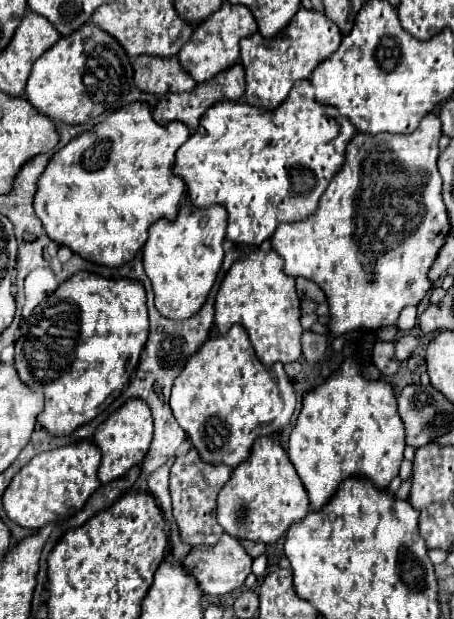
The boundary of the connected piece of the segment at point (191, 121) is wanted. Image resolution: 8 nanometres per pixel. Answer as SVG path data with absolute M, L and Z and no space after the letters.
M235 64L229 70L219 72L215 78L211 78L211 80L207 80L203 84L197 84L193 92L187 92L187 94L167 94L167 96L163 96L159 100L159 104L155 106L155 110L153 110L153 120L159 126L167 126L169 122L179 120L179 122L183 122L189 128L189 132L195 132L199 128L199 120L203 118L203 114L205 114L205 110L209 106L213 106L217 102L223 102L223 100L237 102L237 100L241 100L243 92L245 92L245 70L243 70L241 64Z

